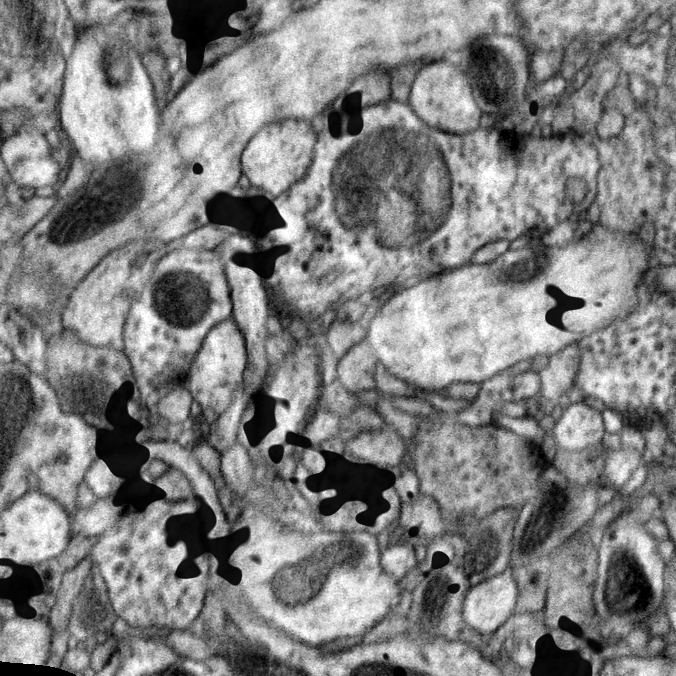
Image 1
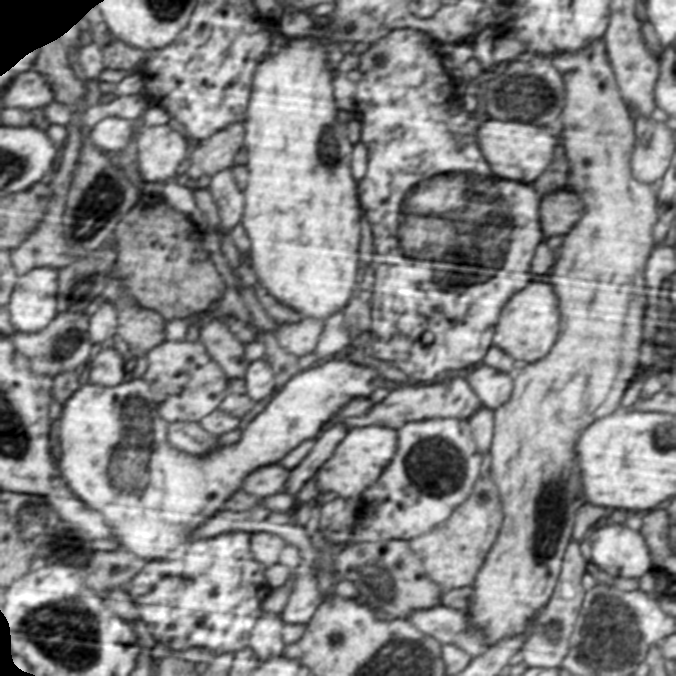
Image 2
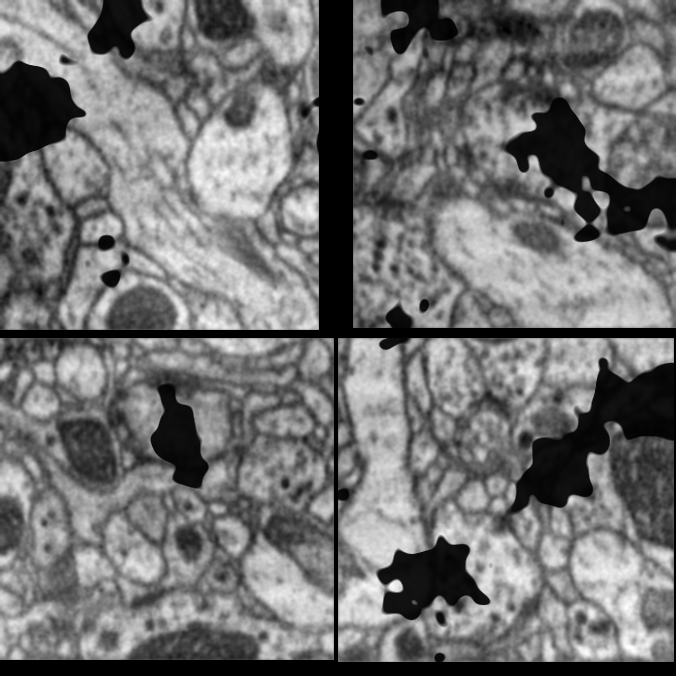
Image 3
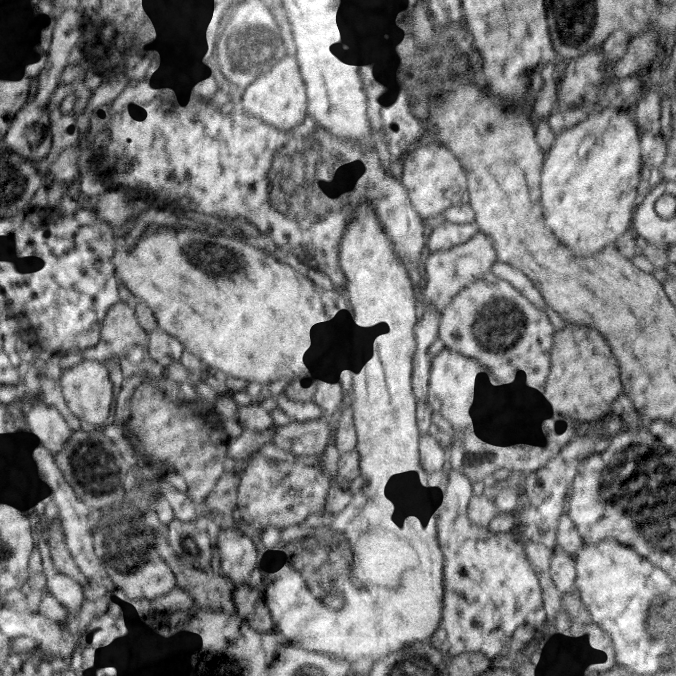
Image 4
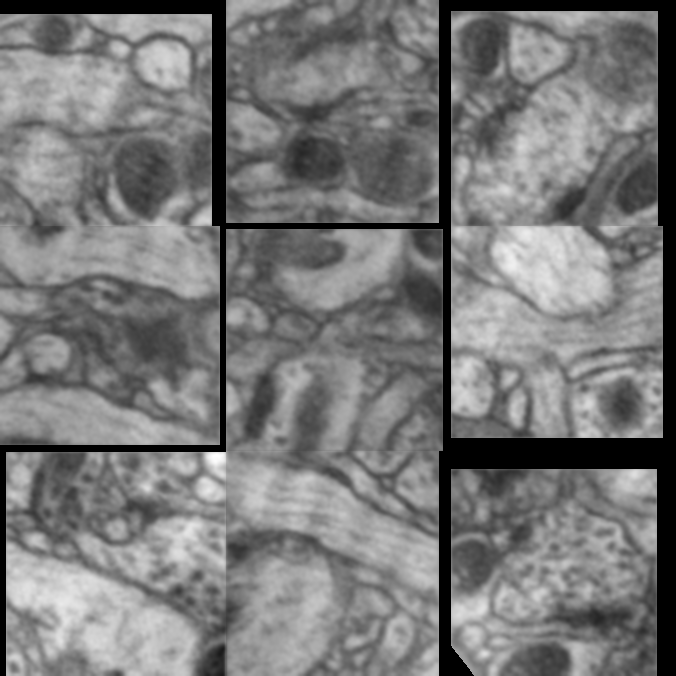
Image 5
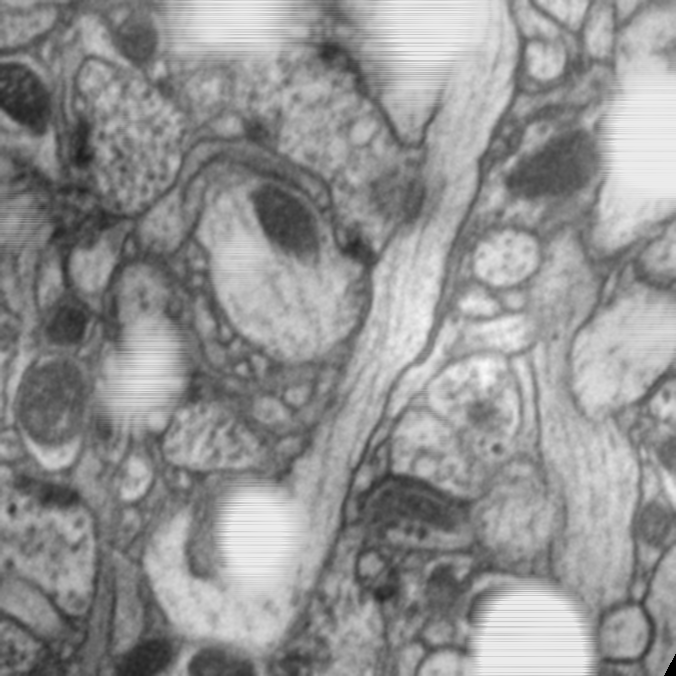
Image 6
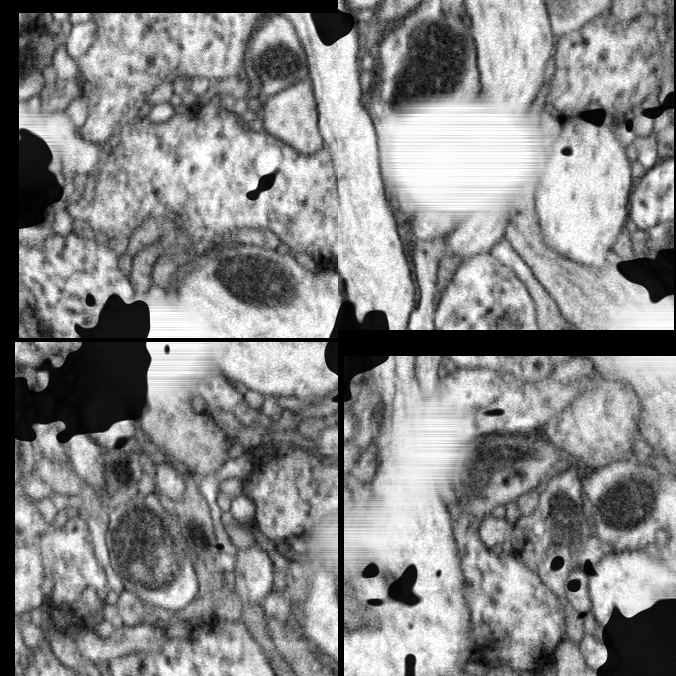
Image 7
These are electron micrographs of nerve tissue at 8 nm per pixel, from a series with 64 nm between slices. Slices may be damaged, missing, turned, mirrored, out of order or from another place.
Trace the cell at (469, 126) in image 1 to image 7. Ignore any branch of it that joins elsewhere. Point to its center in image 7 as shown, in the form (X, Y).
(293, 115)

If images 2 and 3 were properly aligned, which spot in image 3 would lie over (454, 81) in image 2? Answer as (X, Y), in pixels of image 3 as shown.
(540, 90)

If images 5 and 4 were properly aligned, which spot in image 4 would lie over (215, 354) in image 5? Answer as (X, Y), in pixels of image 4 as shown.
(453, 133)

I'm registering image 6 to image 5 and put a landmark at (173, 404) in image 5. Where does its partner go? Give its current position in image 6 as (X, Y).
(493, 181)

